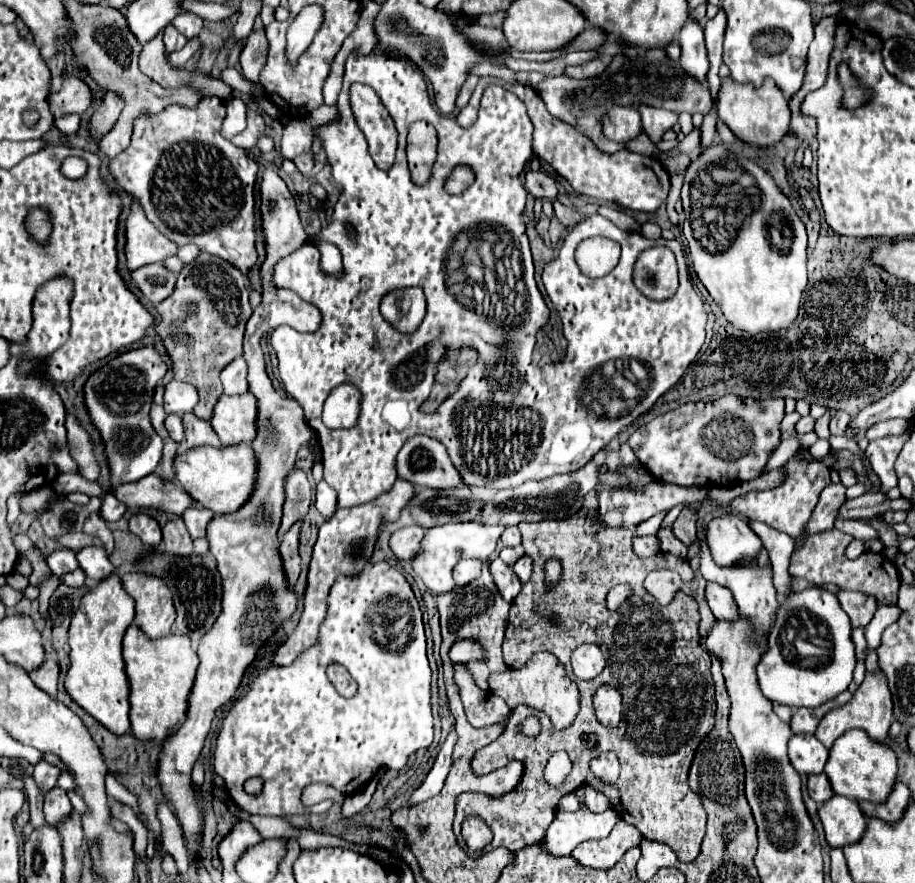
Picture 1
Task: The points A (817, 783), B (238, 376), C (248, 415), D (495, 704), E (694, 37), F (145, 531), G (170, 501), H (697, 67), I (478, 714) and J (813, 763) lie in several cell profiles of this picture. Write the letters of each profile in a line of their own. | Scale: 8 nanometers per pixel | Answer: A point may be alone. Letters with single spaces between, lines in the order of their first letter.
A
B
C
D I
E H
F
G
J

